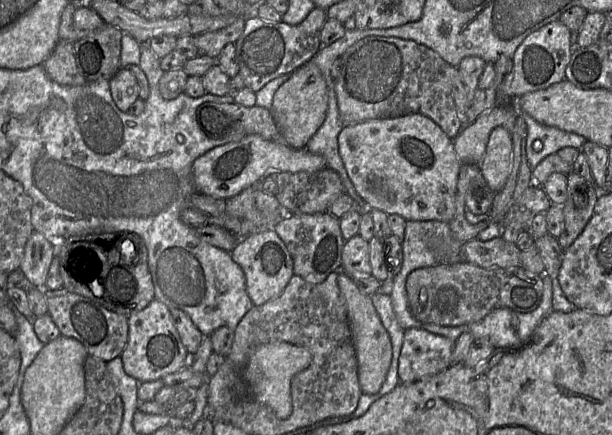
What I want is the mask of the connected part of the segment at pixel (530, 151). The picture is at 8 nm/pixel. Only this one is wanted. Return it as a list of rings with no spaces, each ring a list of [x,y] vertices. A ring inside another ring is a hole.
[[[525,113],[523,118],[527,128],[526,157],[531,169],[534,169],[545,157],[564,147],[581,150],[586,142],[581,135],[542,125]]]

